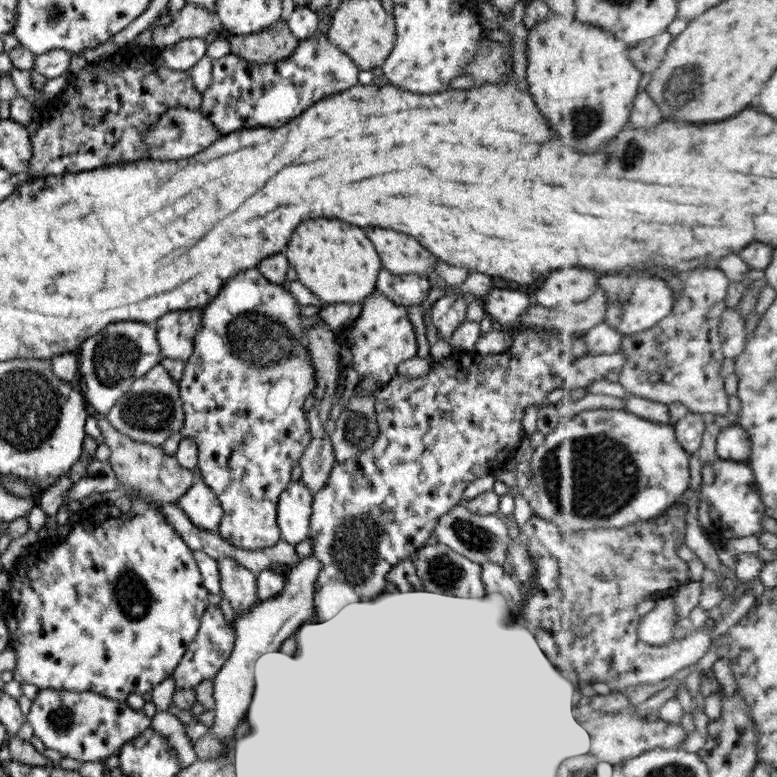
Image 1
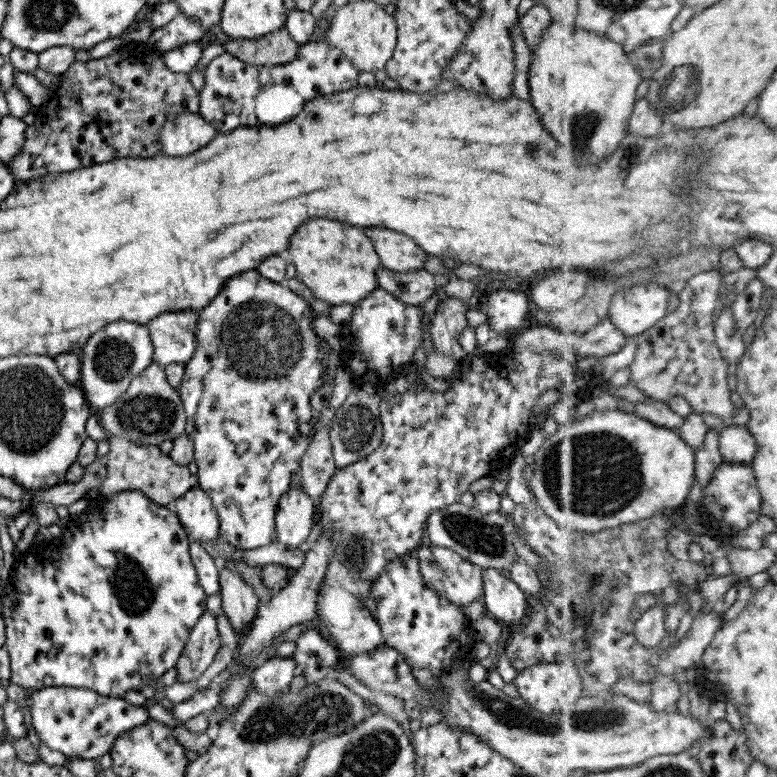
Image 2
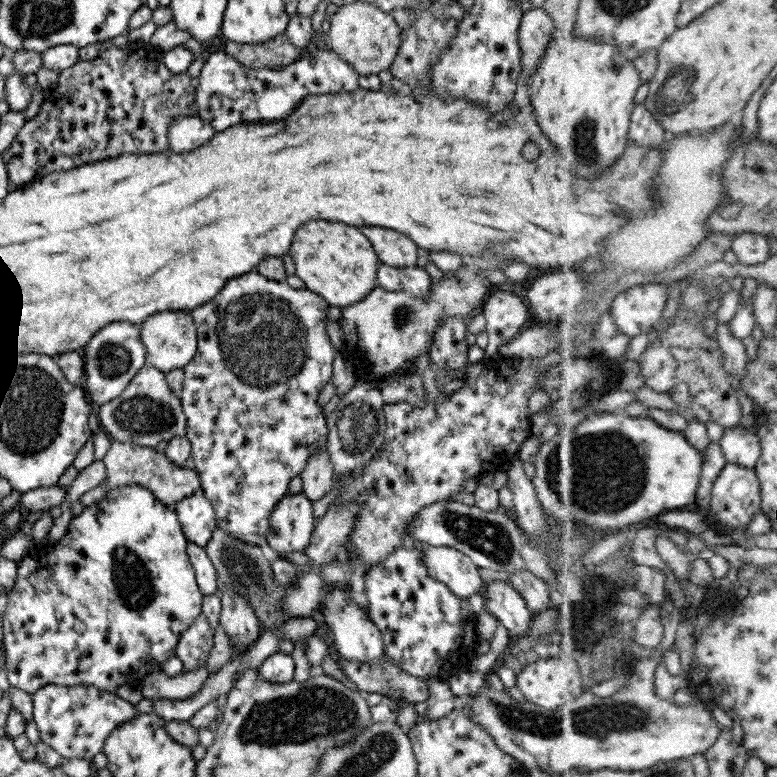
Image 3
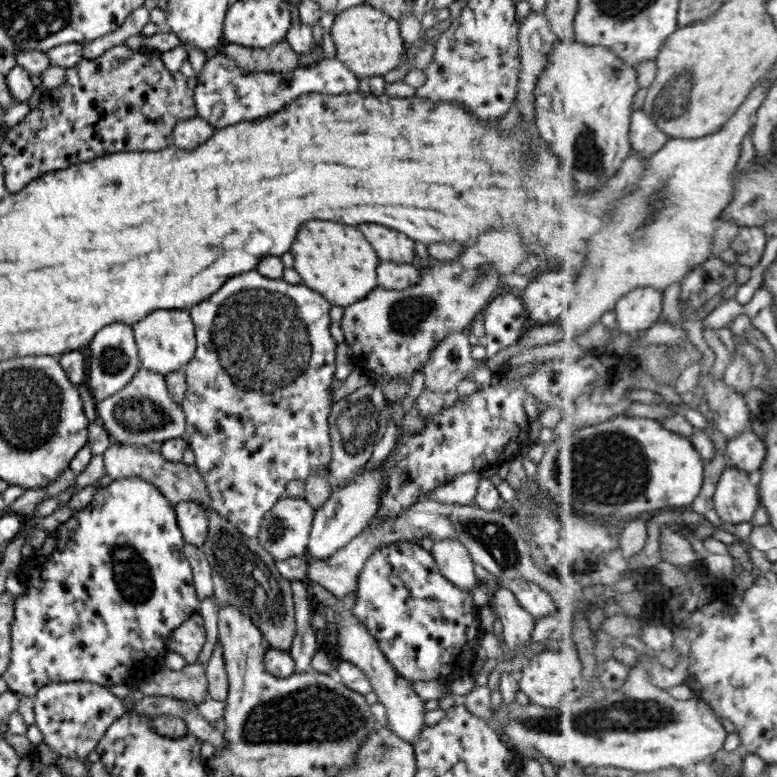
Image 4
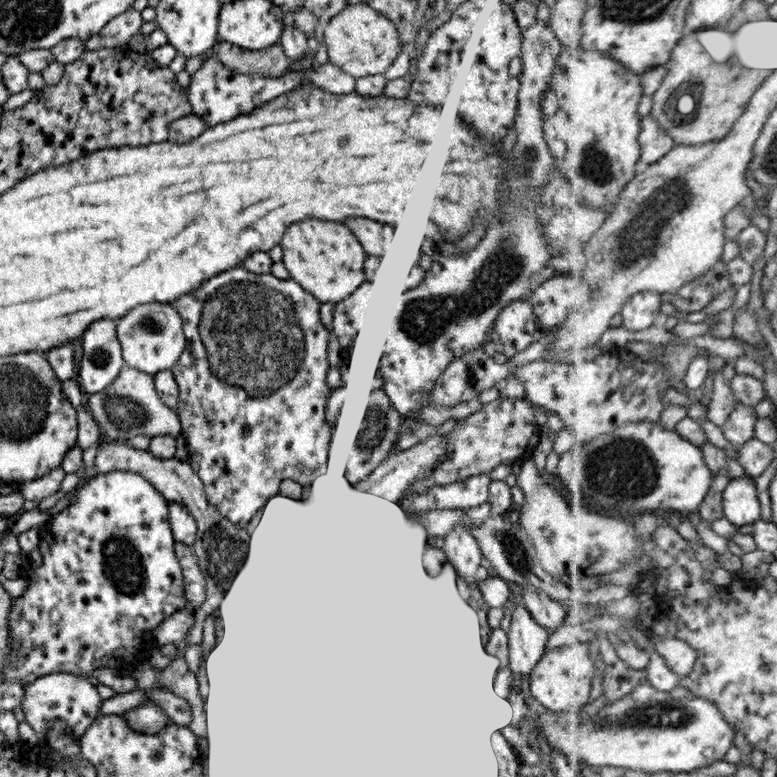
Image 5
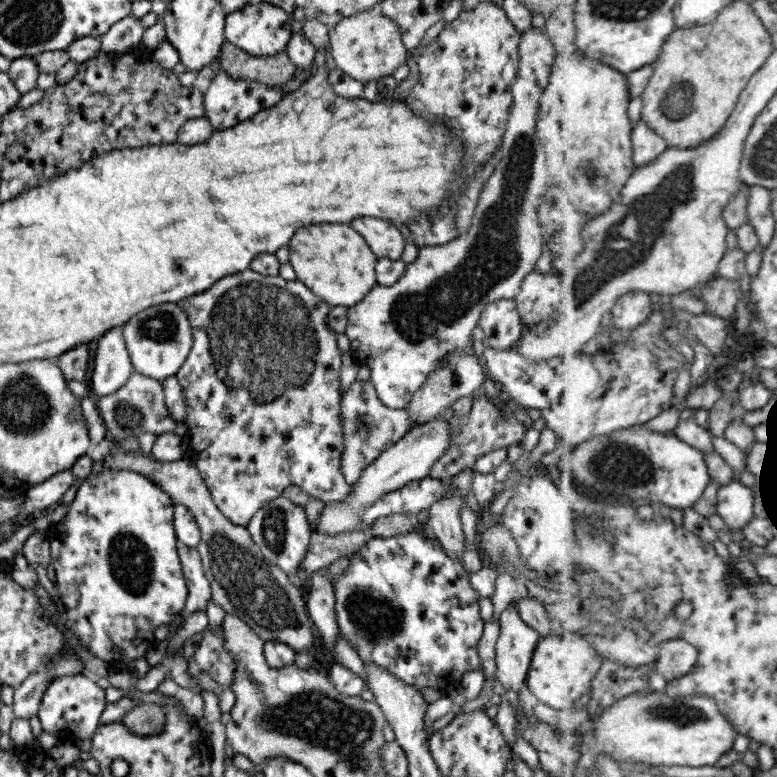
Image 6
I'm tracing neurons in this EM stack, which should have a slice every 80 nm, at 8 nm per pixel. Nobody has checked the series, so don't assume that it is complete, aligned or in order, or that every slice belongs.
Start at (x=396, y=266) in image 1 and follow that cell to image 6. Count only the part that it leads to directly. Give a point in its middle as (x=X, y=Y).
(x=385, y=241)

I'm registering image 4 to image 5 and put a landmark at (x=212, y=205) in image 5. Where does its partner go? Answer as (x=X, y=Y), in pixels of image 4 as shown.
(x=222, y=208)

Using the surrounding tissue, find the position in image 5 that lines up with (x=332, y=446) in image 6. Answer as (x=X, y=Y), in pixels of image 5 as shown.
(x=325, y=444)

